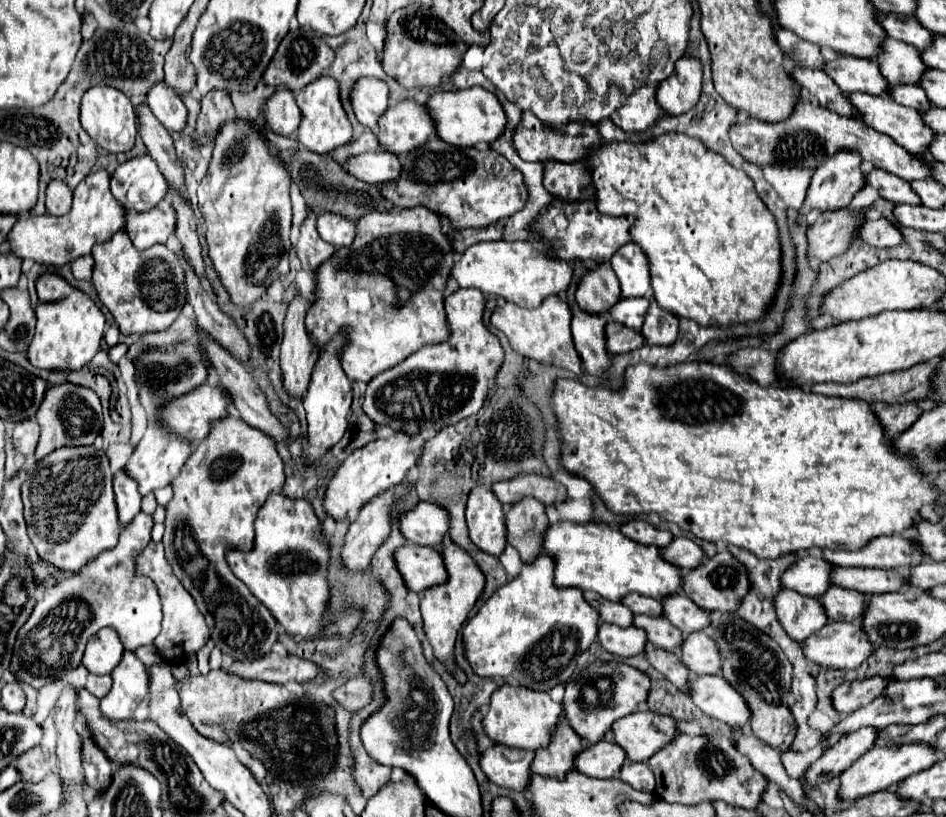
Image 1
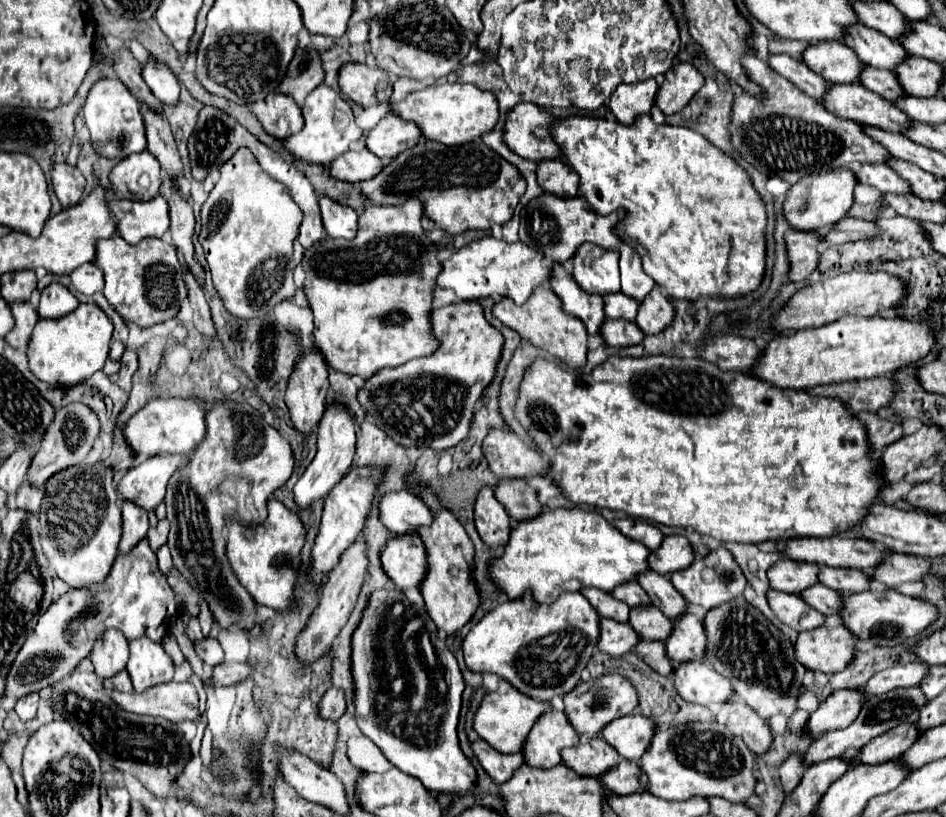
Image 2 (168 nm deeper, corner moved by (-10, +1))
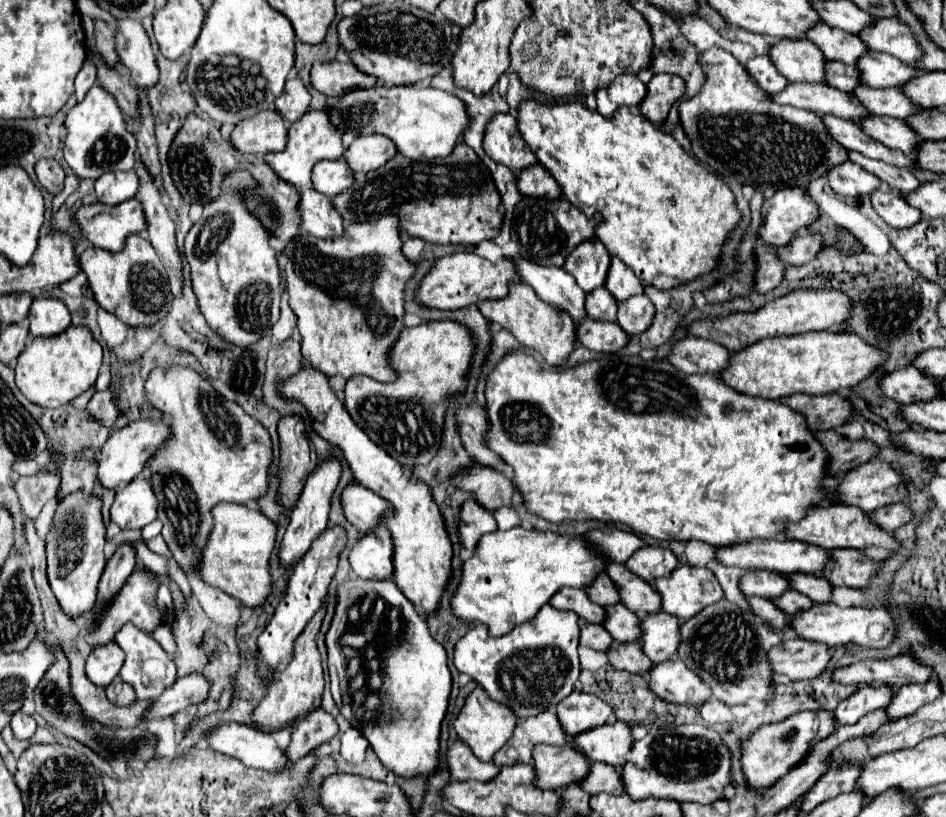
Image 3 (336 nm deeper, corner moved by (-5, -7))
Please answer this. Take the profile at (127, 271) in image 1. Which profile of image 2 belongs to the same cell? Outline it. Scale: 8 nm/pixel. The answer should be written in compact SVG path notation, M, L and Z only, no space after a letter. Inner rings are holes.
M118 234L98 240L94 264L104 272L104 296L110 306L124 320L136 322L142 328L176 318L180 302L188 296L176 248L160 238L140 240L134 246Z

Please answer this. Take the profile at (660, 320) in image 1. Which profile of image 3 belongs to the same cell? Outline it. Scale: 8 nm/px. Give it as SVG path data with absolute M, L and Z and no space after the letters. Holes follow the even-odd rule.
M645 294L631 296L629 300L619 304L617 324L629 336L637 336L637 334L645 332L645 328L649 328L649 324L653 322L653 316L655 316L655 308Z

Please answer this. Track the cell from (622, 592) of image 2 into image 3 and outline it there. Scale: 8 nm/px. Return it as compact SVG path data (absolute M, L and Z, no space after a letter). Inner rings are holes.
M607 574L597 576L597 580L589 586L587 594L595 604L601 604L601 606L615 606L615 604L621 602L619 590Z

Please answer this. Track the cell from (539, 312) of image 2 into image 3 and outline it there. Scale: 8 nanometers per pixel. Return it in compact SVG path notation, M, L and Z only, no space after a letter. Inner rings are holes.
M515 284L513 292L505 300L491 300L479 306L481 314L489 320L499 324L501 328L509 330L517 342L525 348L537 350L549 366L561 366L567 362L571 352L575 350L577 342L577 328L565 312L557 312L557 308L549 308L535 292L529 288L529 284Z

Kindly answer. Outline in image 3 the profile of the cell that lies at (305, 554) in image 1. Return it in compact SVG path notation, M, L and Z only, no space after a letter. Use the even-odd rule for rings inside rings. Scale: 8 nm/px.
M217 504L217 508L213 508L213 522L213 532L199 568L201 578L237 598L245 606L263 606L273 588L269 564L275 546L277 524L259 510L249 510L247 506L239 504Z

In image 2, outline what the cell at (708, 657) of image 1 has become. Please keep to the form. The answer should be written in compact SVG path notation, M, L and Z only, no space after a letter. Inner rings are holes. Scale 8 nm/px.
M684 612L676 620L672 620L672 632L664 640L666 646L666 656L674 664L684 664L696 658L704 658L704 648L706 648L706 632L702 622L690 614Z

